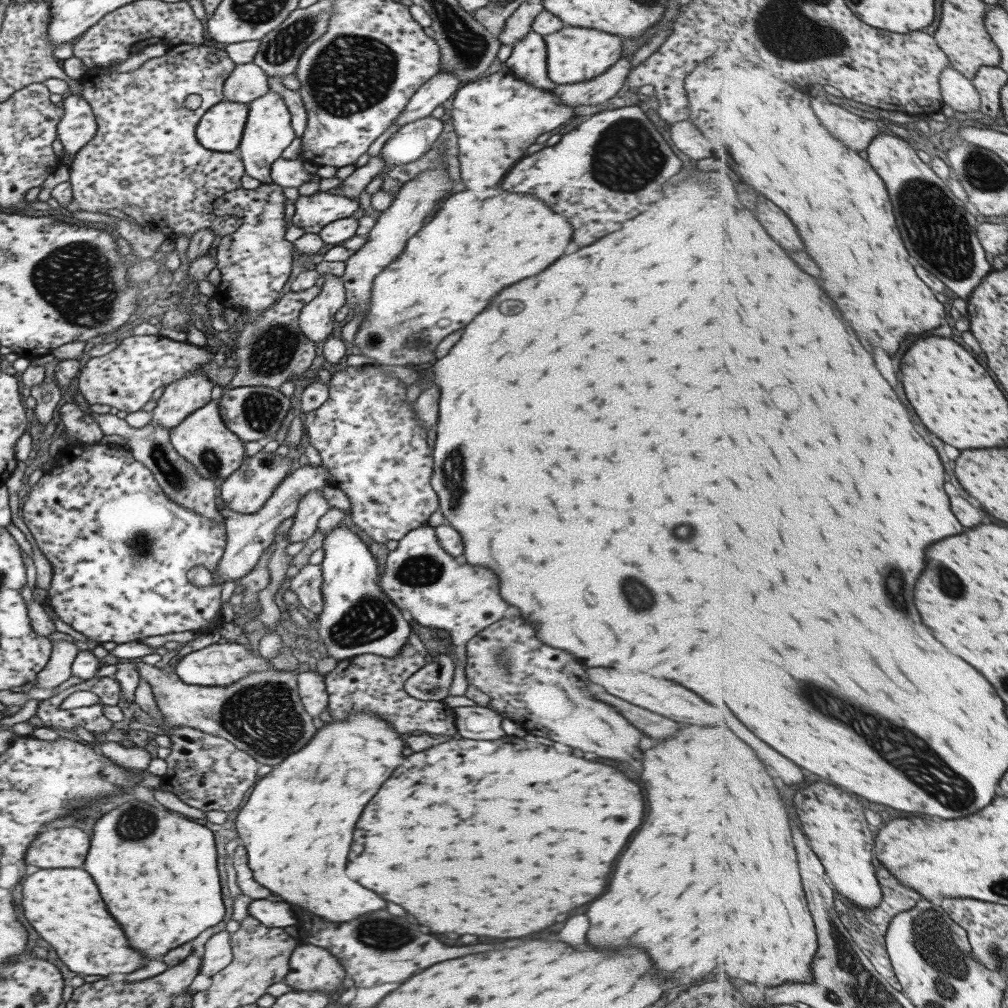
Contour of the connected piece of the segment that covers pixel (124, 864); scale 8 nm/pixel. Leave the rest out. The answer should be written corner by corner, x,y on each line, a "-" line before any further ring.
132,798
130,802
124,802
124,804
118,806
118,808
114,808
114,810
100,817
94,824
93,831
88,858
86,858
86,862
84,862
84,870
92,874
94,882
96,882
98,888
100,888
100,894
102,894
102,898
104,898
104,902
106,902
108,912
112,912
114,918
122,924
122,928
124,928
124,932
126,932
130,944
132,944
134,948
138,948
138,950
144,950
148,958
152,958
152,956
156,956
156,954
166,954
168,950
172,950
172,948
176,948
176,946
193,941
200,932
204,932
204,930
210,928
210,926
216,926
216,924
224,920
226,911
222,896
220,896
214,833
209,828
198,824
196,820
189,819
188,817
182,817
182,815
176,816
168,809
158,810
158,808
154,806
149,806
147,803

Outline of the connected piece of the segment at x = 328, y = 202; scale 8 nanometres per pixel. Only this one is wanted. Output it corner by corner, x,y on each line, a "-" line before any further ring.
318,191
310,196
300,195
292,224
304,229
306,236
317,236
321,228
340,218
351,217
361,209
358,199
350,199
340,192

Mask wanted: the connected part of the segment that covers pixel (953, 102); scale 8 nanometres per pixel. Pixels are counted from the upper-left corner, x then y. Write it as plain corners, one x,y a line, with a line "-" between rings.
947,67
941,77
941,86
942,92
945,93
945,104
952,107
958,114
982,110
982,94
976,89
971,78
959,72
956,67

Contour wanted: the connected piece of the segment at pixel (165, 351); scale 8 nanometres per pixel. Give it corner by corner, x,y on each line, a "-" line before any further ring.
131,335
112,352
93,357
86,362
78,376
78,390
88,400
88,404
106,404
127,413
138,412
146,402
150,402
152,393
162,386
168,386
177,380
194,374
198,368
206,370
206,376
218,386
227,390
234,378
236,366
223,364
221,356
207,347
198,347
187,341
174,341
162,335

